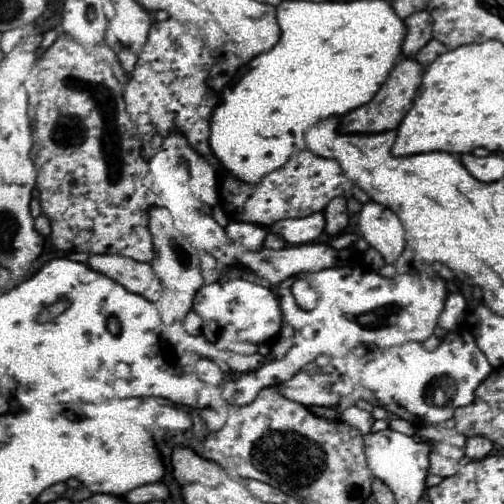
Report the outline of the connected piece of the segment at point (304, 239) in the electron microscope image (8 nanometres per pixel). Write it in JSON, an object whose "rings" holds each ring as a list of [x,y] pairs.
{"rings":[[[322,212],[310,214],[306,218],[288,218],[280,222],[280,236],[288,244],[308,244],[314,242],[324,230],[324,216]]]}

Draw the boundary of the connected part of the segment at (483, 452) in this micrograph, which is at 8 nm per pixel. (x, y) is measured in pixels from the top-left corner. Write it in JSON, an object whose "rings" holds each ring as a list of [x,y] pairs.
{"rings":[[[472,436],[466,440],[466,446],[464,446],[464,454],[470,458],[470,460],[480,460],[480,458],[486,458],[490,452],[492,452],[494,444],[484,438],[484,436]]]}

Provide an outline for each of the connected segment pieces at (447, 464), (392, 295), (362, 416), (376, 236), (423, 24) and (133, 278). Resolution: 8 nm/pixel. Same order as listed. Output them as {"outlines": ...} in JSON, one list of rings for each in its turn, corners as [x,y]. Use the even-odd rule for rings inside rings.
{"outlines":[[[[430,452],[430,468],[428,468],[428,472],[446,478],[446,476],[452,476],[452,474],[458,472],[458,464],[450,462],[448,458],[440,456],[438,452]]],[[[334,266],[306,276],[286,278],[276,286],[276,294],[280,298],[284,322],[296,326],[294,346],[286,352],[282,360],[270,360],[256,370],[226,376],[222,384],[222,398],[230,406],[246,406],[258,396],[262,388],[278,386],[290,380],[320,354],[340,358],[360,344],[376,344],[378,348],[390,348],[404,344],[406,340],[424,342],[434,332],[438,314],[444,308],[446,292],[448,290],[444,280],[430,266],[424,266],[424,272],[396,274],[394,278],[384,278],[378,272],[364,270],[360,266]],[[298,278],[310,280],[310,284],[320,294],[316,308],[310,312],[294,304],[290,288]]],[[[356,406],[346,408],[346,410],[340,414],[340,420],[344,420],[344,422],[348,422],[350,426],[358,428],[362,434],[368,434],[370,428],[372,428],[372,424],[374,424],[372,414],[366,412],[366,410],[360,410],[360,408],[356,408]]],[[[378,202],[364,204],[364,208],[360,212],[358,228],[360,228],[362,238],[372,248],[376,248],[382,254],[382,258],[390,264],[394,264],[398,260],[398,256],[402,254],[402,250],[406,246],[402,222],[398,220],[398,216],[392,210],[388,210],[386,206],[382,206]]],[[[414,12],[404,20],[406,38],[402,44],[402,56],[412,58],[420,48],[424,48],[432,40],[432,20],[428,12]]],[[[90,254],[88,266],[94,268],[96,272],[102,272],[104,276],[110,276],[118,284],[122,284],[126,290],[148,298],[150,302],[160,298],[162,284],[156,278],[150,264],[136,262],[116,254]]]]}

